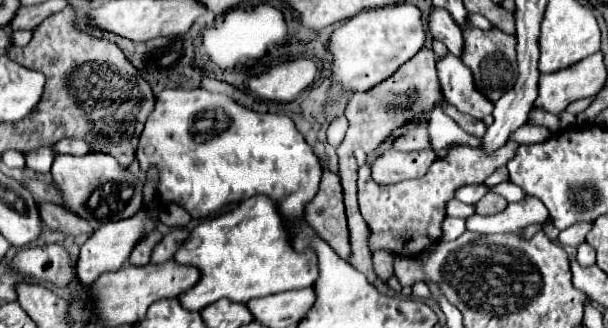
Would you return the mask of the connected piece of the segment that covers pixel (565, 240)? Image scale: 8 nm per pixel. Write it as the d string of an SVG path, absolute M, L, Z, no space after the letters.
M578 223L568 227L566 231L562 231L562 245L578 247L580 243L584 243L586 233L590 231L592 223Z

